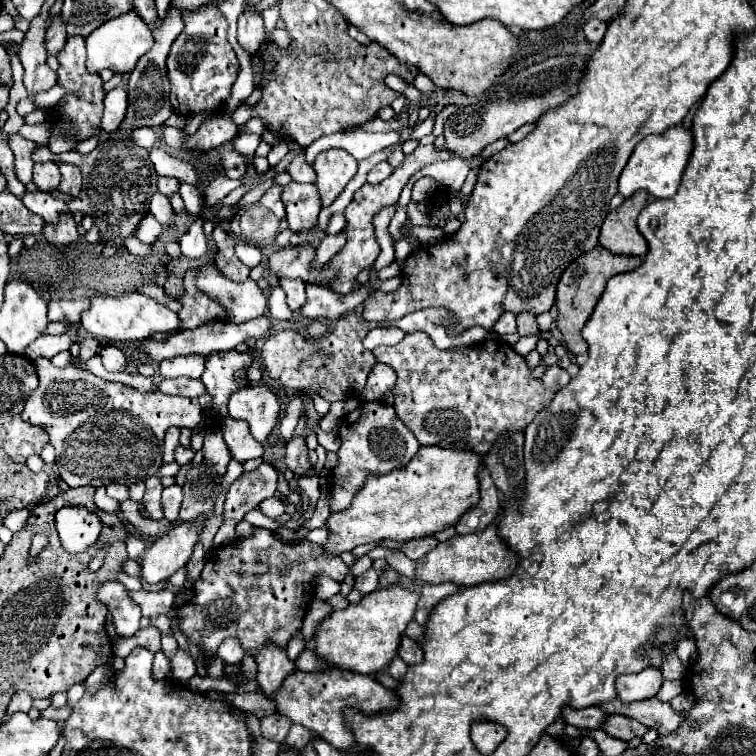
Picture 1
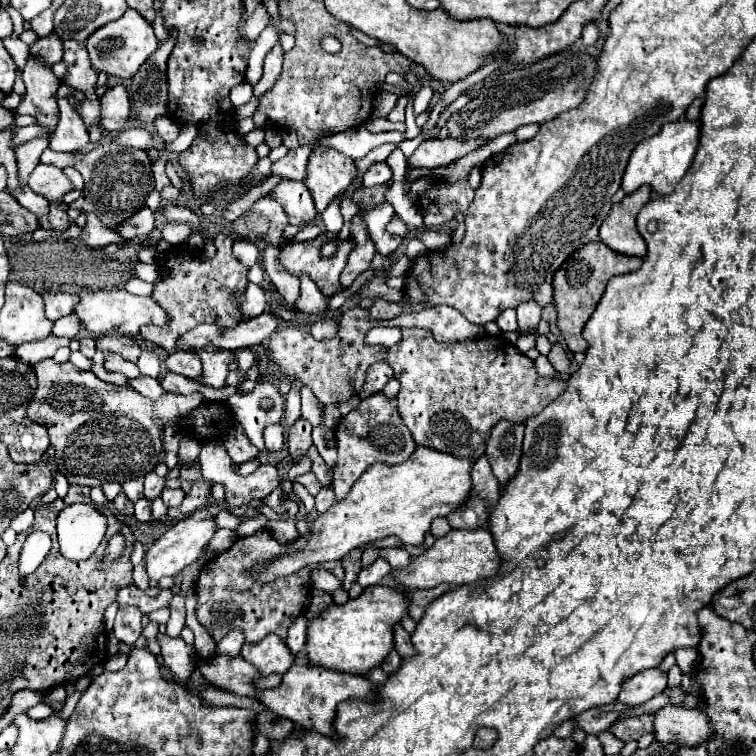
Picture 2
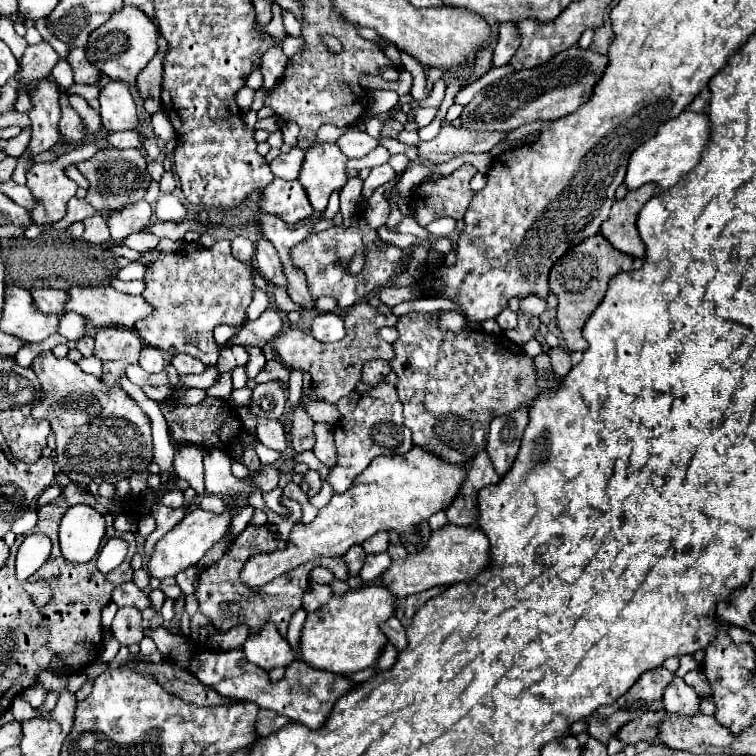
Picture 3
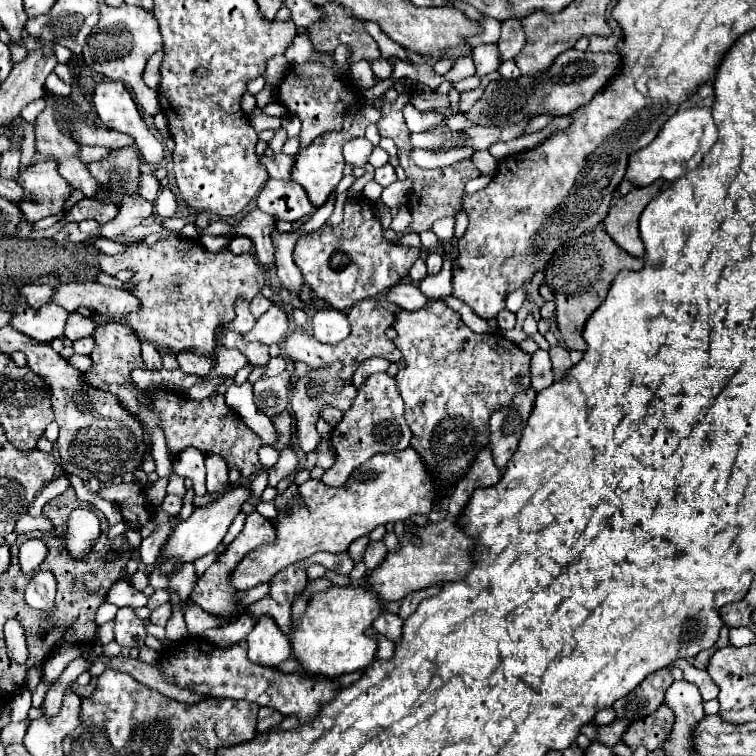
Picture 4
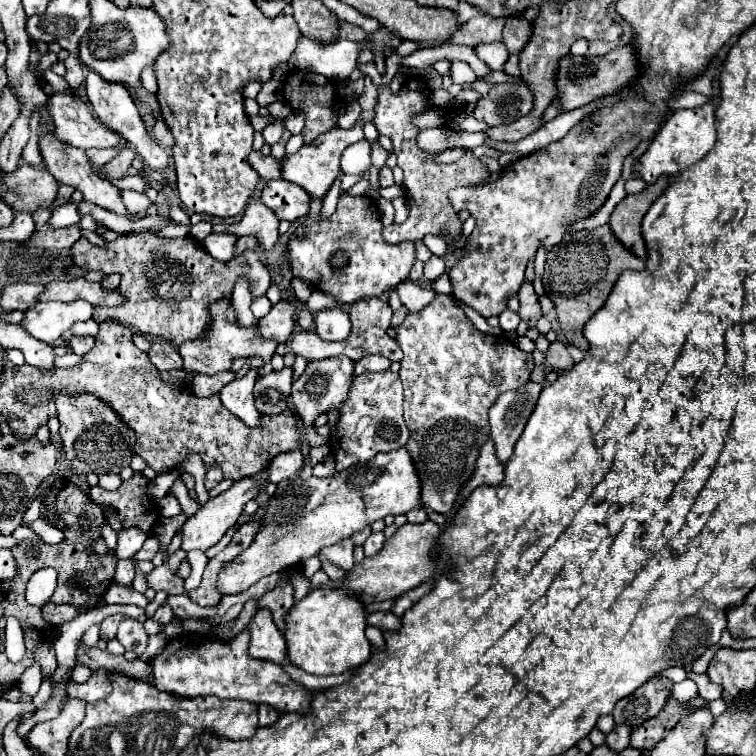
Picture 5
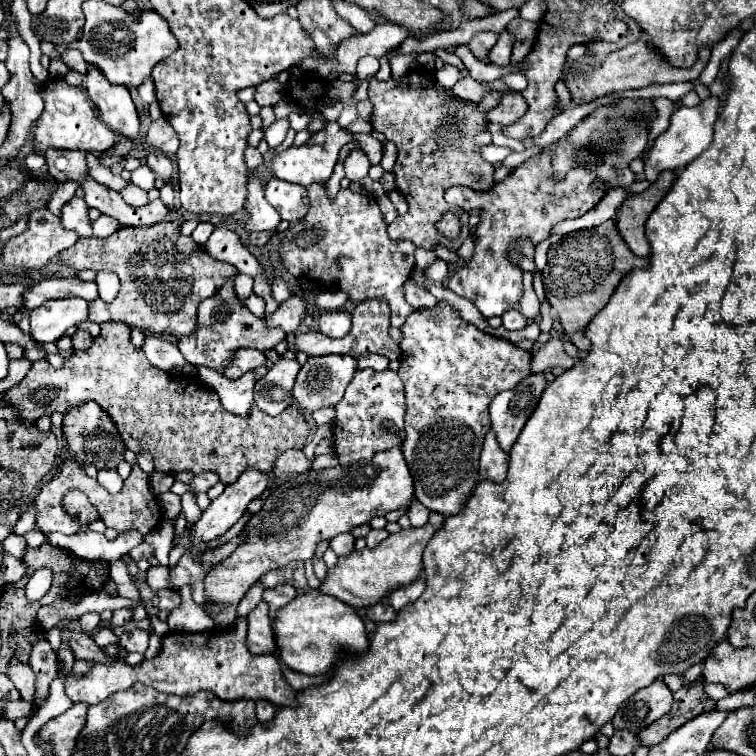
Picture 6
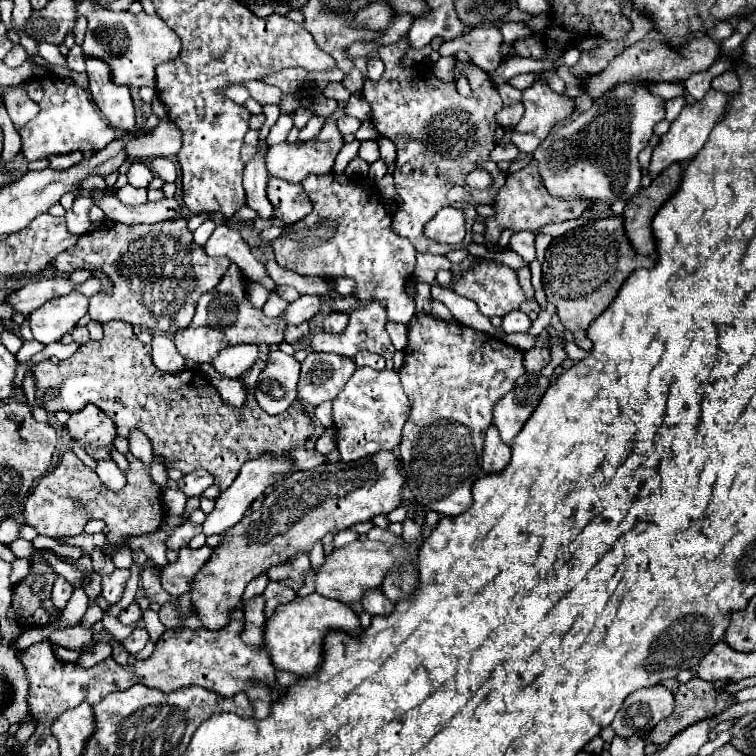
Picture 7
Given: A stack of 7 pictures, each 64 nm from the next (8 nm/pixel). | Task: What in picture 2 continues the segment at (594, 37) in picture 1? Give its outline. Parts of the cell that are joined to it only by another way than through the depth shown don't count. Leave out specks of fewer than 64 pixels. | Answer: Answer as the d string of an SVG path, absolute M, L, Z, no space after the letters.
M586 24L584 30L582 30L582 42L584 42L586 46L592 46L592 44L596 44L598 38L600 38L598 26L596 26L596 24Z

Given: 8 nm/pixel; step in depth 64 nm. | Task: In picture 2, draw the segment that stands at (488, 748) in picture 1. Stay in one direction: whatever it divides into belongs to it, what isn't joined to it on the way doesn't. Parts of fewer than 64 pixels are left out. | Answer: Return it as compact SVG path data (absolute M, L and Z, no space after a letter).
M480 728L480 730L476 732L474 744L480 746L480 748L490 748L490 746L496 742L496 736L498 736L498 732L494 732L494 730L490 730L490 728Z

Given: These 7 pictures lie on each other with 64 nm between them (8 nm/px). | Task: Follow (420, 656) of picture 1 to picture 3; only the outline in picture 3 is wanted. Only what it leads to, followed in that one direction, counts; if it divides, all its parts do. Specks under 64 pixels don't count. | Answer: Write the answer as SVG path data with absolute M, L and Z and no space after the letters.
M390 618L390 620L388 620L388 622L384 622L380 628L382 628L382 632L388 636L390 644L394 644L394 646L396 646L396 650L398 650L398 652L402 652L402 650L408 646L406 630L402 628L402 624L400 624L400 620L398 620L398 618Z

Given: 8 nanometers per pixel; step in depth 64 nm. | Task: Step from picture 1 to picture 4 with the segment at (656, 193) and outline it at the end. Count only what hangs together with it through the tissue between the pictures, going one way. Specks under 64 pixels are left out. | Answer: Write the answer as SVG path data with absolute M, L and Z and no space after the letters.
M682 106L680 112L676 116L672 116L658 132L658 136L644 148L640 148L638 152L634 152L630 156L630 162L628 162L628 172L626 172L626 178L634 184L634 186L648 186L652 184L654 180L664 180L664 182L676 182L680 176L684 176L688 170L694 170L704 154L712 148L712 144L716 142L718 138L718 128L714 124L714 118L710 114L710 108L698 108L698 106Z

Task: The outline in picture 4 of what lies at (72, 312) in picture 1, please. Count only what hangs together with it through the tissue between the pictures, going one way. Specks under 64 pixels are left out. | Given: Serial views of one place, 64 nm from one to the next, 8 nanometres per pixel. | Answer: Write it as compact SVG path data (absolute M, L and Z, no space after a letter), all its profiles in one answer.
M28 284L28 286L22 286L18 292L20 292L22 296L26 296L26 300L28 300L28 304L30 304L32 308L42 308L42 306L46 306L46 304L52 302L52 296L54 296L56 290L50 288L50 286Z

